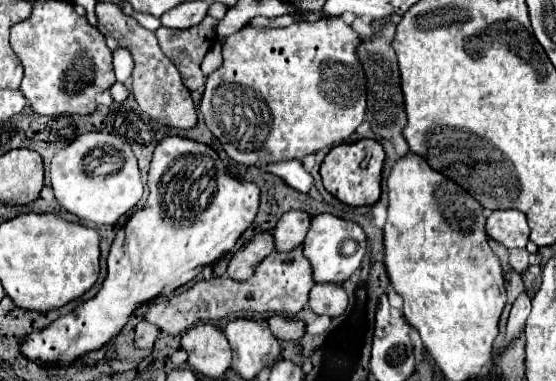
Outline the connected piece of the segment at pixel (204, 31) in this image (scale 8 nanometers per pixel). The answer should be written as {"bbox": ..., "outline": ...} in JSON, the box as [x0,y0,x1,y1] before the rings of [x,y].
{"bbox":[155,16,217,90],"outline":[[[205,16],[201,24],[195,28],[185,28],[183,32],[165,26],[155,32],[163,54],[177,66],[183,84],[189,90],[199,90],[205,84],[199,64],[217,38],[217,24],[217,18]]]}

